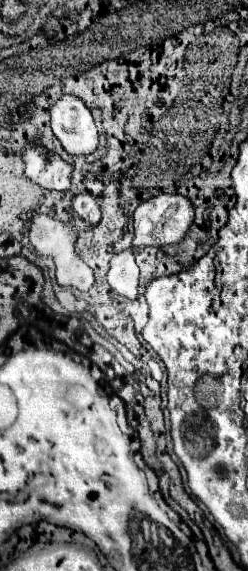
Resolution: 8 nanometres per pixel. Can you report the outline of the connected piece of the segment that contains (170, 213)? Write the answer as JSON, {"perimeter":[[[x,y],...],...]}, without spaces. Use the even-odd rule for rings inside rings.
{"perimeter":[[[160,192],[148,200],[142,200],[134,212],[134,246],[168,246],[186,238],[194,222],[194,206],[190,198],[182,194]]]}

